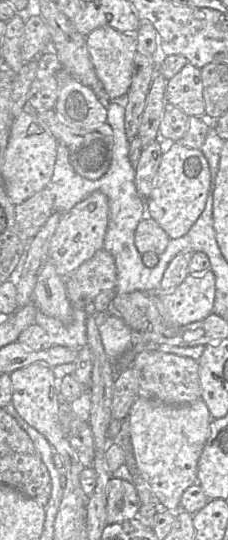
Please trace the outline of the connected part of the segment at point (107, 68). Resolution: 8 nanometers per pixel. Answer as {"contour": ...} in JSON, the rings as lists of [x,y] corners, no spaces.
{"contour":[[[104,26],[90,32],[86,36],[86,43],[95,73],[109,99],[115,101],[124,98],[132,82],[134,58],[138,51],[135,34]]]}

